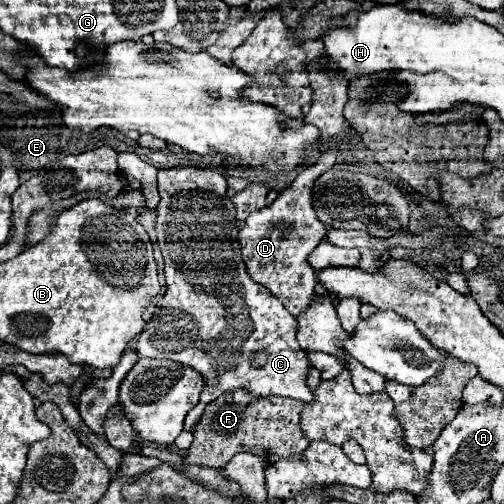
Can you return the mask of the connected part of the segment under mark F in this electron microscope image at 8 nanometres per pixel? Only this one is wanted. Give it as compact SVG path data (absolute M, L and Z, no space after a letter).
M236 389L226 395L222 393L216 401L206 405L202 419L194 427L194 441L184 457L184 465L204 465L218 469L242 451L264 457L268 465L280 459L300 459L308 447L300 427L302 409L302 401L288 397L252 397L252 393L246 389Z

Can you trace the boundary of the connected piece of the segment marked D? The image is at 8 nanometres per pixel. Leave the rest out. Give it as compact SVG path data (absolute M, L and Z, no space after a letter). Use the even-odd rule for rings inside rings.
M330 149L328 153L324 153L324 157L320 157L318 163L308 165L304 171L300 171L300 175L292 181L292 185L286 187L272 205L252 213L238 235L248 275L256 283L264 285L274 297L278 297L280 303L294 317L300 315L312 301L316 279L312 275L314 269L308 265L306 257L318 247L318 243L326 235L326 227L316 217L316 211L312 207L312 187L314 181L334 165L336 165L336 151ZM280 221L284 221L284 225L280 225Z

